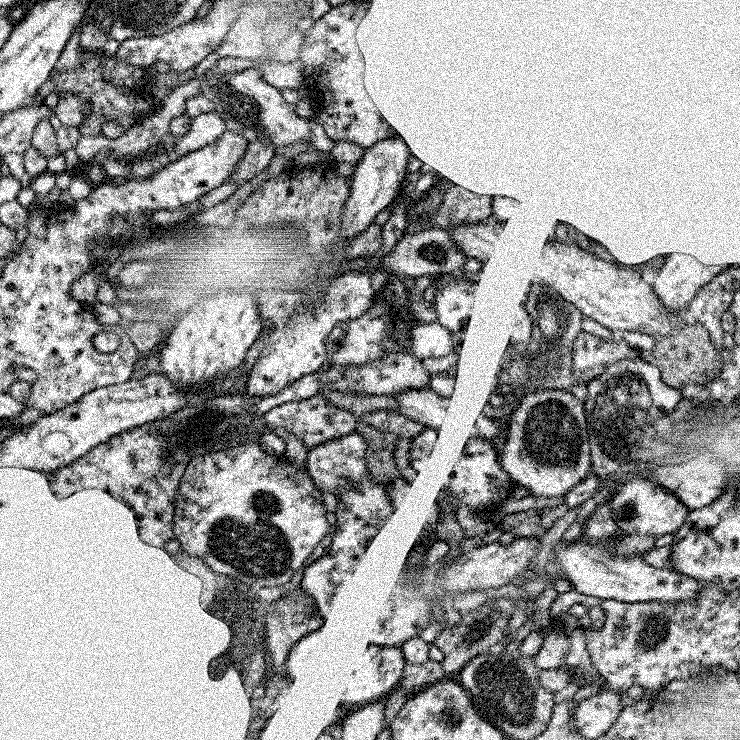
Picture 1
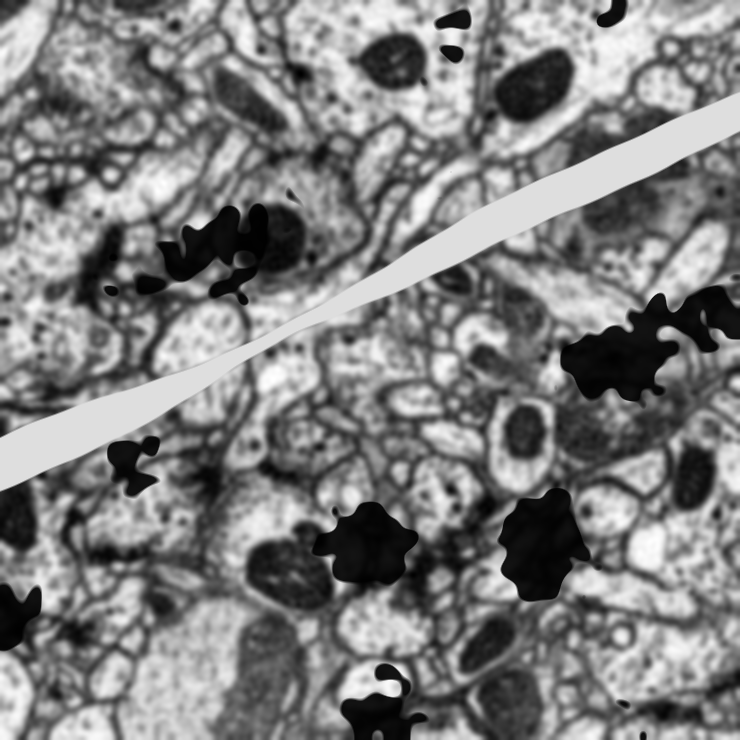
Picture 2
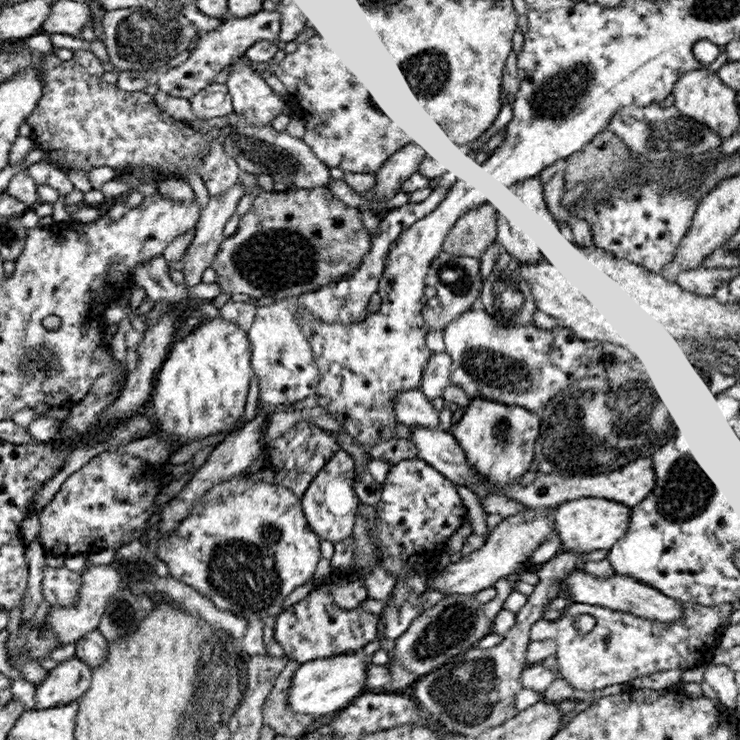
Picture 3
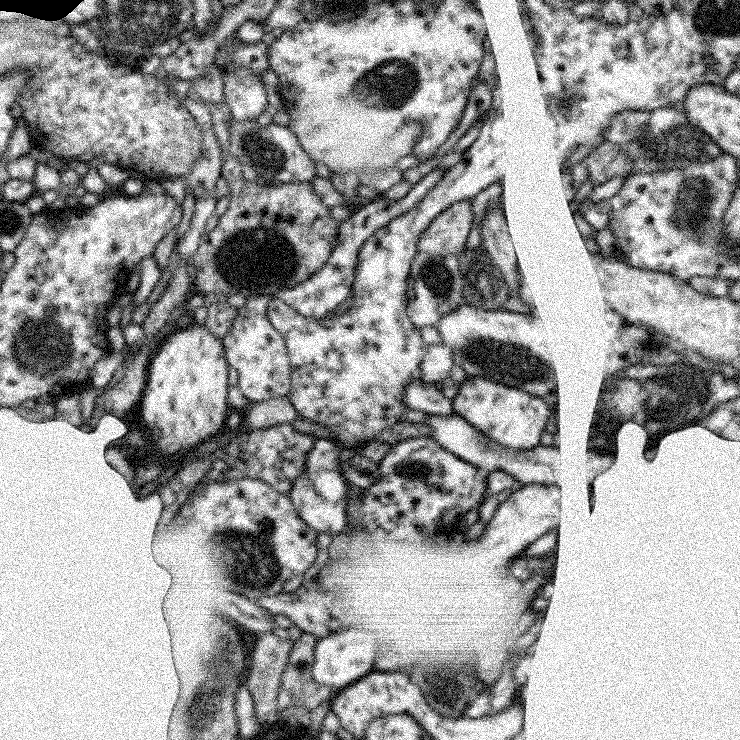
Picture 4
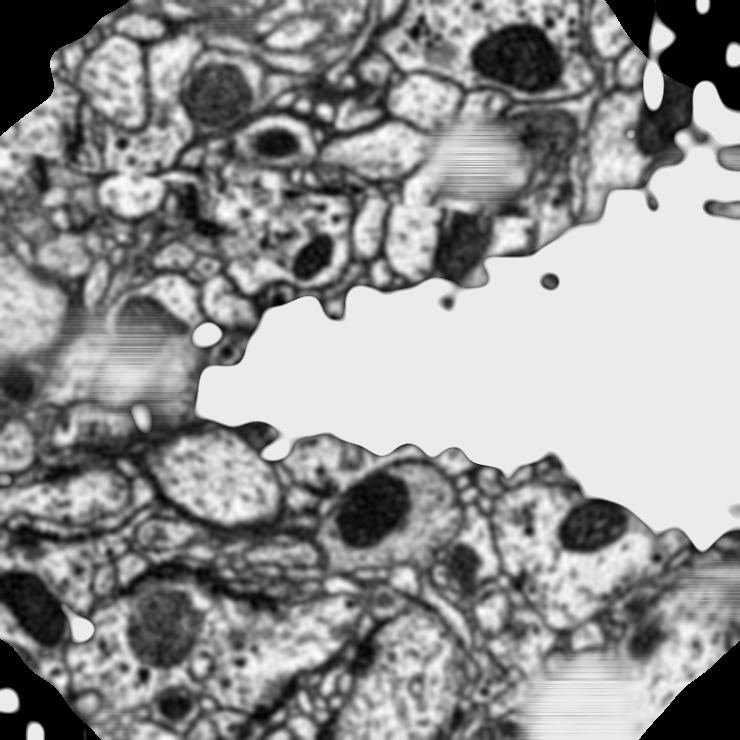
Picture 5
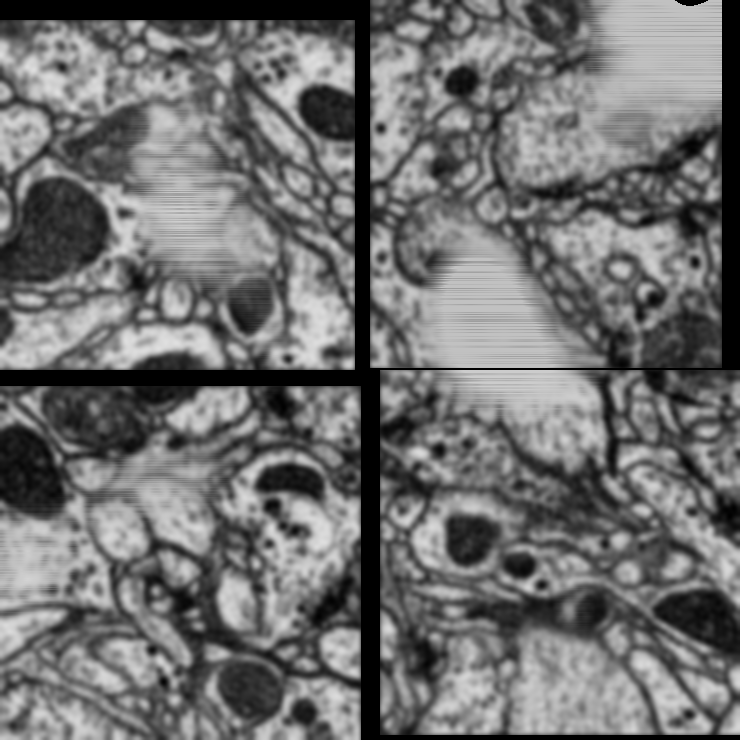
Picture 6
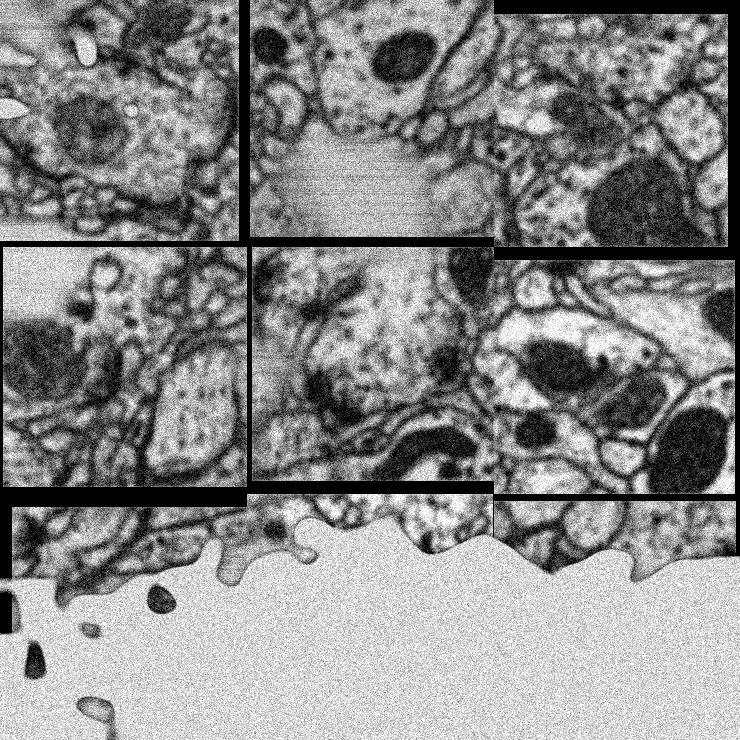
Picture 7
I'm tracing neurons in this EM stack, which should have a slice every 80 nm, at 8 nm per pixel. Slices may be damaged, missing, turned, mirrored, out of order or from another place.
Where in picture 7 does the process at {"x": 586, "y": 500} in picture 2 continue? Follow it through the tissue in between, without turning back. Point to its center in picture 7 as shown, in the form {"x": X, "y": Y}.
{"x": 596, "y": 517}

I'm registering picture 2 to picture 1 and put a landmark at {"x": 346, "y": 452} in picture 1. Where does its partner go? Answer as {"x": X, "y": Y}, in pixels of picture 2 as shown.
{"x": 356, "y": 475}

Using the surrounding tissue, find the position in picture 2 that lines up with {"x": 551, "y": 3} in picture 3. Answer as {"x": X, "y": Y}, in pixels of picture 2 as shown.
{"x": 520, "y": 0}

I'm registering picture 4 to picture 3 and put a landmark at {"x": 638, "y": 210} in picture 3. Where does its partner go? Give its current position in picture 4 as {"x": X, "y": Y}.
{"x": 663, "y": 216}

